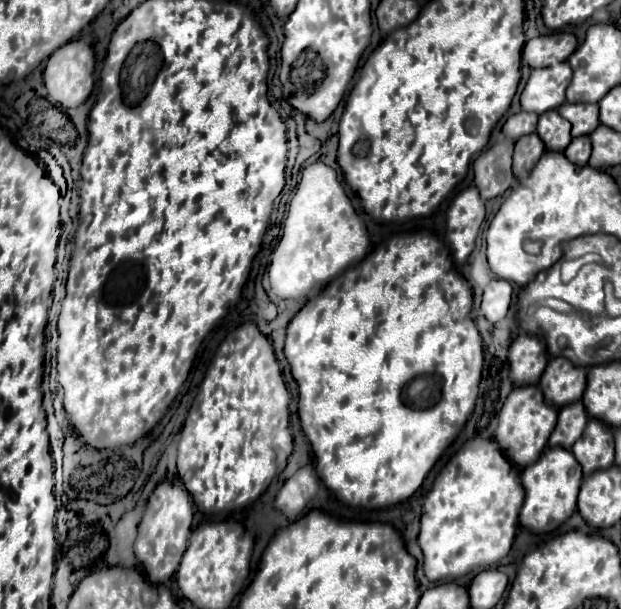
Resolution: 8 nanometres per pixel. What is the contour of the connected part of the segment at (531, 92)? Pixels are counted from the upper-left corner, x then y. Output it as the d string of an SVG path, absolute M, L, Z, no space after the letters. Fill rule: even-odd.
M567 61L543 69L533 69L521 95L523 111L545 113L559 107L565 101L565 89L571 77L573 69Z

